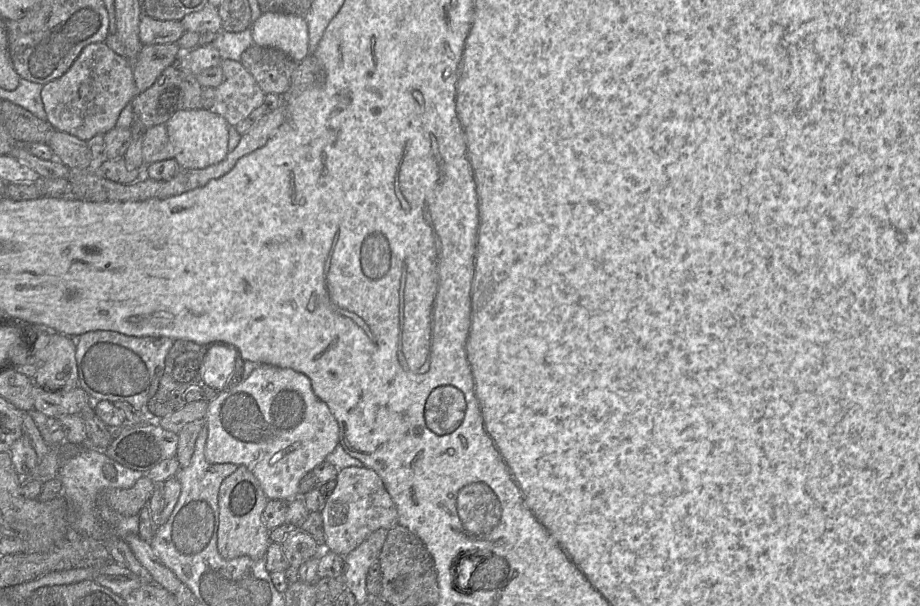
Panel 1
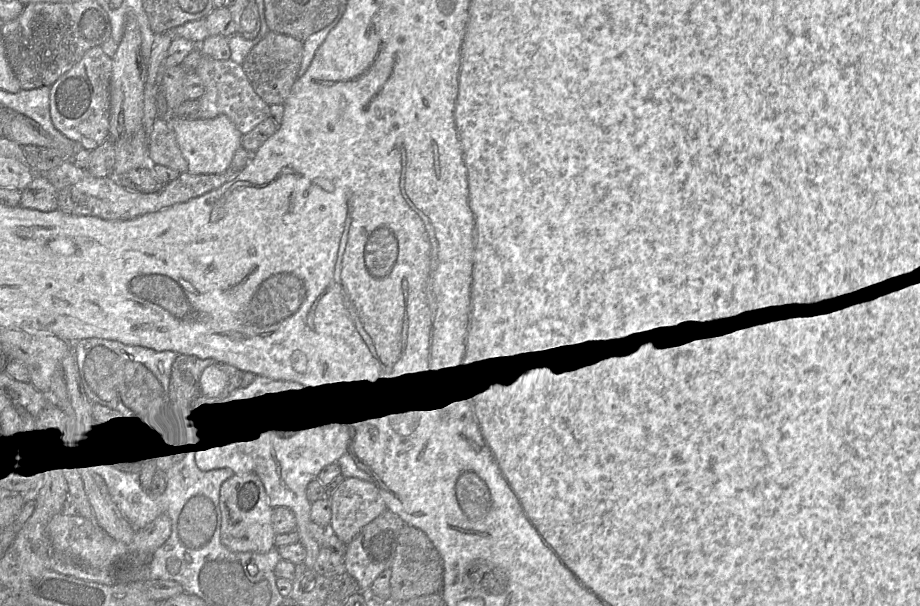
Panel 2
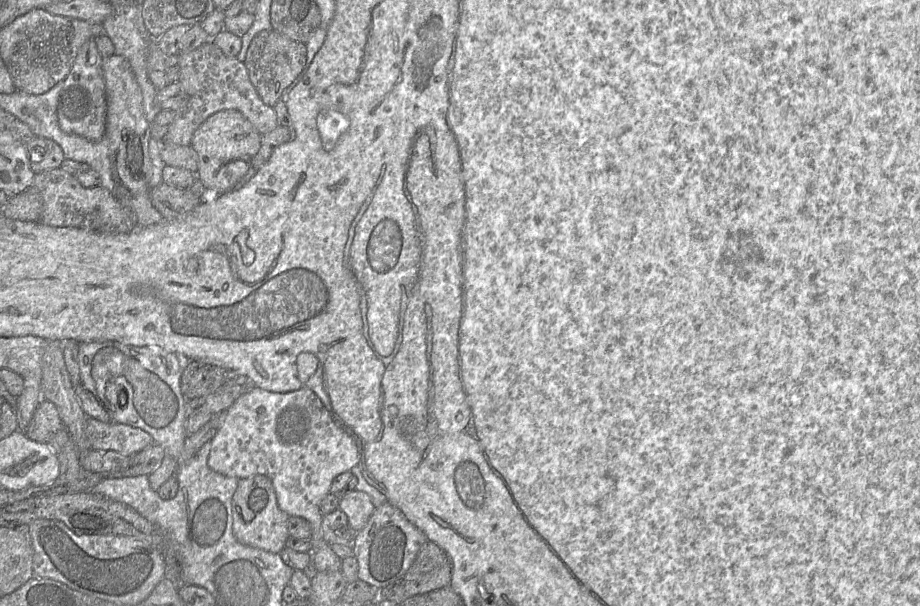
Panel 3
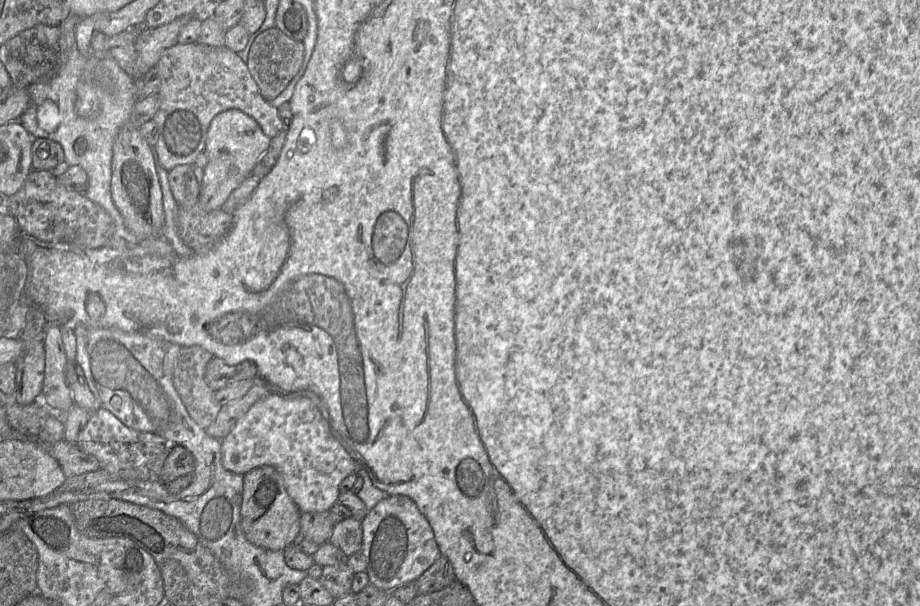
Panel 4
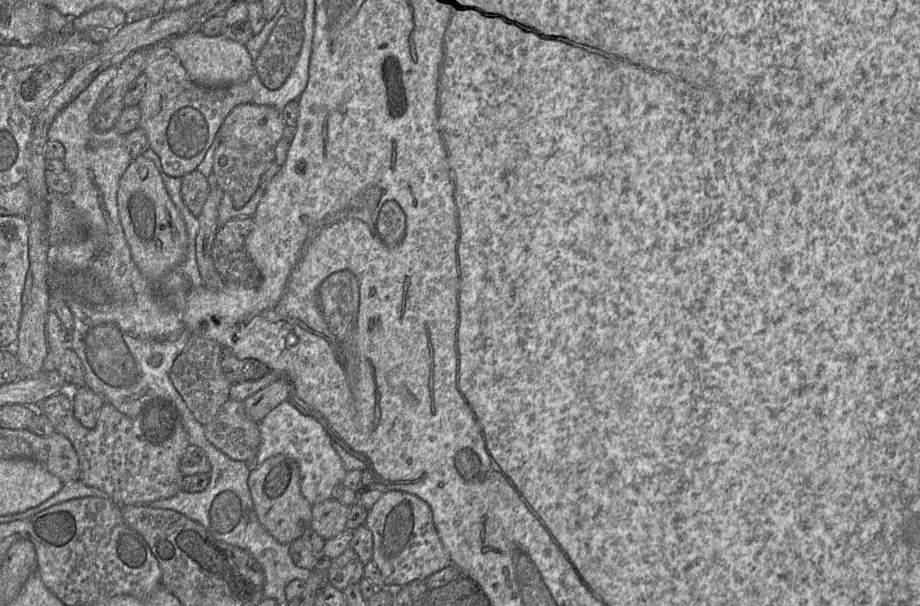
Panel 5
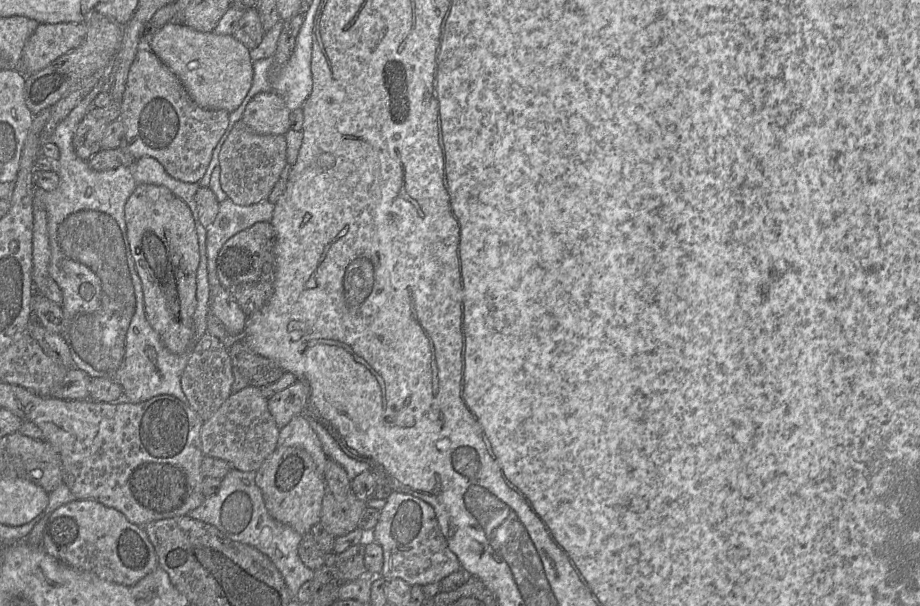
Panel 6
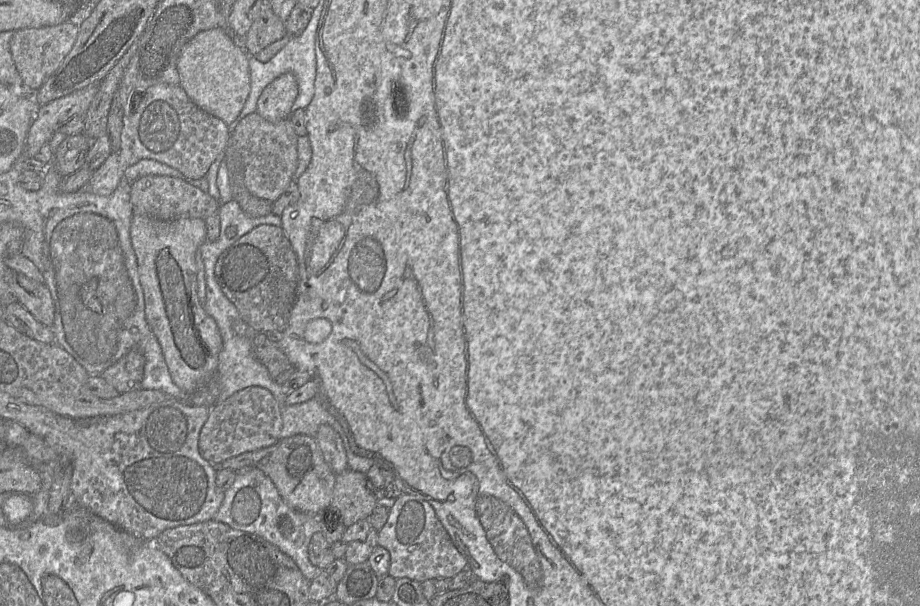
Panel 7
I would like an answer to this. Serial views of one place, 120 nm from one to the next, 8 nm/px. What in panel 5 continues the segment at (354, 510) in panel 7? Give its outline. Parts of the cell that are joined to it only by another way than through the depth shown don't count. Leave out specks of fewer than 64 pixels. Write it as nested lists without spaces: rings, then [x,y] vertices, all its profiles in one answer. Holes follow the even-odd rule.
[[[330,498],[313,505],[310,528],[325,540],[331,540],[346,530],[350,507]]]

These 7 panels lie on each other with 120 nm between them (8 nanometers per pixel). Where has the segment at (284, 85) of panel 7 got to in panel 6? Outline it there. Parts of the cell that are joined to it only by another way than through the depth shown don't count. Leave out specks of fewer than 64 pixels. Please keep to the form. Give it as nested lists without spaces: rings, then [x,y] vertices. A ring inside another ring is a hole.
[[[261,92],[247,104],[242,121],[260,135],[285,135],[290,129],[290,110],[283,98],[273,92]]]

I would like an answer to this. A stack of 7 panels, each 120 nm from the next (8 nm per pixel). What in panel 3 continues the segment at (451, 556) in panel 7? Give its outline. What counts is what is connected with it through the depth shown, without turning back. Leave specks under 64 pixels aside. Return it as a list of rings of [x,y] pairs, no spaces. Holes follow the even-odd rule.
[[[389,502],[382,504],[374,510],[367,524],[357,532],[352,546],[358,563],[358,578],[378,590],[402,580],[426,540],[425,535],[401,510]]]

